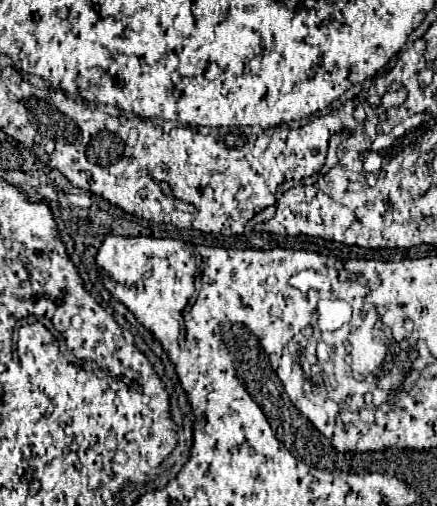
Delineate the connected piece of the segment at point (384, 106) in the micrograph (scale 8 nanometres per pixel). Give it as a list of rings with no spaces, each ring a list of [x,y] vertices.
[[[402,88],[399,91],[390,91],[384,94],[381,106],[376,110],[380,119],[386,119],[386,110],[392,107],[399,107],[407,98],[407,90]]]

